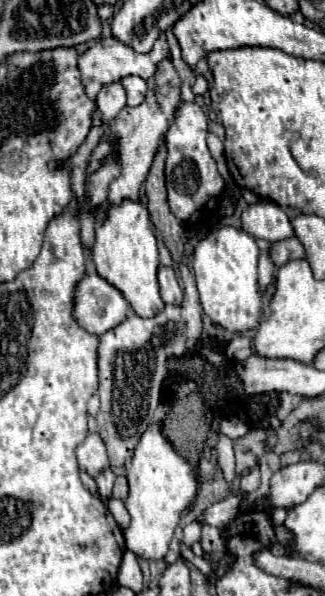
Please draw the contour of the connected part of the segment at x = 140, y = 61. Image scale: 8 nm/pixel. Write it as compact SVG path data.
M159 36L159 40L153 44L153 50L147 52L147 54L137 54L137 52L131 52L131 48L127 48L125 44L119 44L119 40L115 38L101 38L101 40L95 40L93 46L89 46L81 56L79 56L79 72L81 72L81 82L83 82L83 88L85 88L85 94L95 100L99 90L103 86L109 86L113 82L119 82L121 78L125 76L141 76L141 78L151 78L157 64L169 56L169 46L165 42L165 36Z

